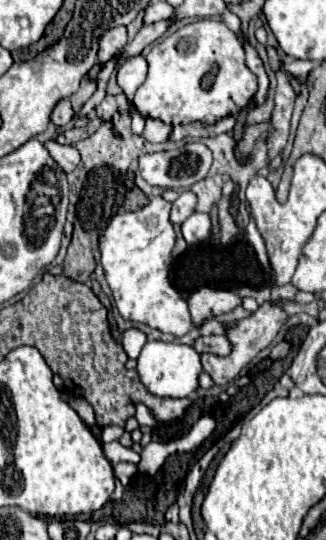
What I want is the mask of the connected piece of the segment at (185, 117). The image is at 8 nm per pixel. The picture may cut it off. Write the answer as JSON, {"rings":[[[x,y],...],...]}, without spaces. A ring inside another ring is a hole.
{"rings":[[[193,18],[193,24],[177,23],[177,30],[157,42],[147,58],[149,74],[135,94],[135,106],[141,116],[159,118],[167,124],[215,124],[225,116],[241,112],[253,100],[257,92],[255,74],[245,66],[245,52],[237,36],[221,22],[213,18]],[[211,72],[215,76],[209,90],[205,90],[203,78]]]}

